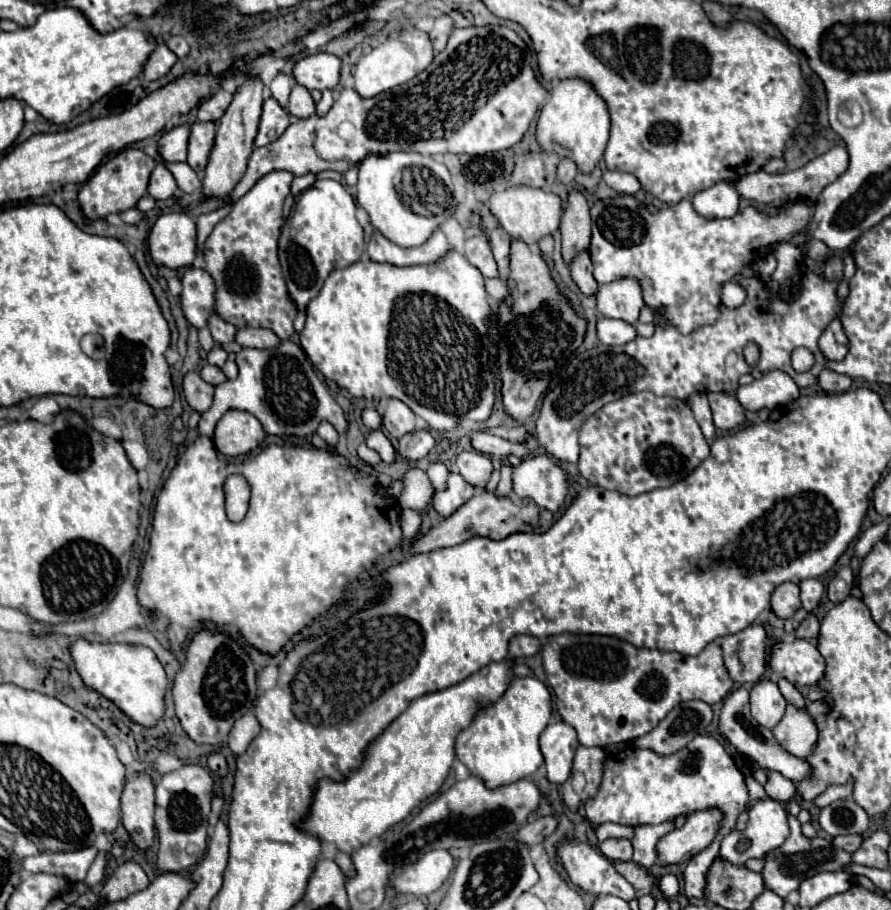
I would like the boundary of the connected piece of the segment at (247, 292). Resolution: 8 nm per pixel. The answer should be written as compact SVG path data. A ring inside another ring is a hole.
M270 172L266 176L262 176L240 200L234 202L232 212L220 220L212 234L208 236L206 244L204 244L204 260L206 260L206 272L214 278L216 282L216 314L234 324L236 328L270 328L278 338L286 340L294 334L294 318L296 318L296 306L292 304L288 290L286 290L286 280L282 276L282 268L278 262L278 238L280 238L280 228L284 224L282 220L282 202L284 198L290 194L290 182L292 182L292 174L290 172ZM238 266L248 266L246 272L246 280L240 280L240 288L238 288Z

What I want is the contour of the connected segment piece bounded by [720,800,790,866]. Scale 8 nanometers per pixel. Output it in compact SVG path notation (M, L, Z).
M758 800L752 808L750 808L750 818L748 818L748 826L744 832L732 830L730 834L726 834L722 838L722 846L720 846L720 856L732 864L740 864L744 866L746 860L750 858L762 858L766 852L778 848L786 838L788 838L788 814L784 810L784 806L776 800Z

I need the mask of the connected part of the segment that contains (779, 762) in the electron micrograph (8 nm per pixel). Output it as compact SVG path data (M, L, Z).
M734 688L726 698L724 698L724 706L720 712L720 732L728 738L730 744L736 746L736 750L740 754L746 754L754 760L758 760L758 764L762 768L770 768L780 772L782 776L786 776L792 782L798 782L802 778L806 778L810 774L810 768L806 764L806 760L796 758L792 754L788 754L772 736L772 732L768 728L762 728L752 716L750 716L750 694L746 688Z

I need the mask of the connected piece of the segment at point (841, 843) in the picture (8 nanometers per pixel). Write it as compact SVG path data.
M834 836L832 844L834 844L834 848L842 848L842 850L852 854L862 844L862 836Z

